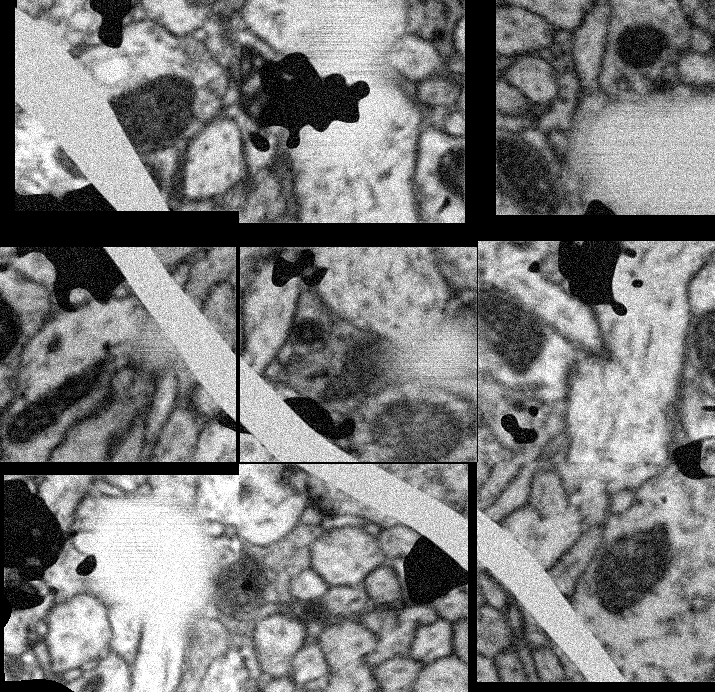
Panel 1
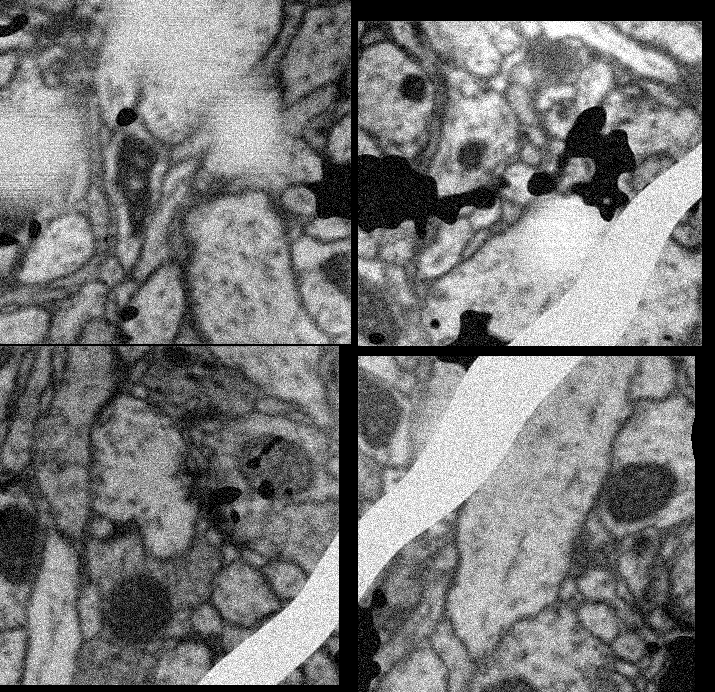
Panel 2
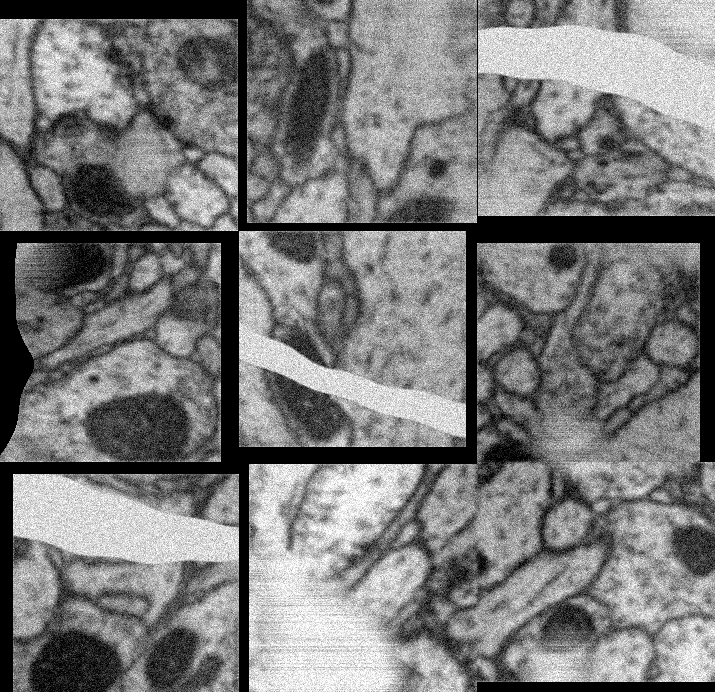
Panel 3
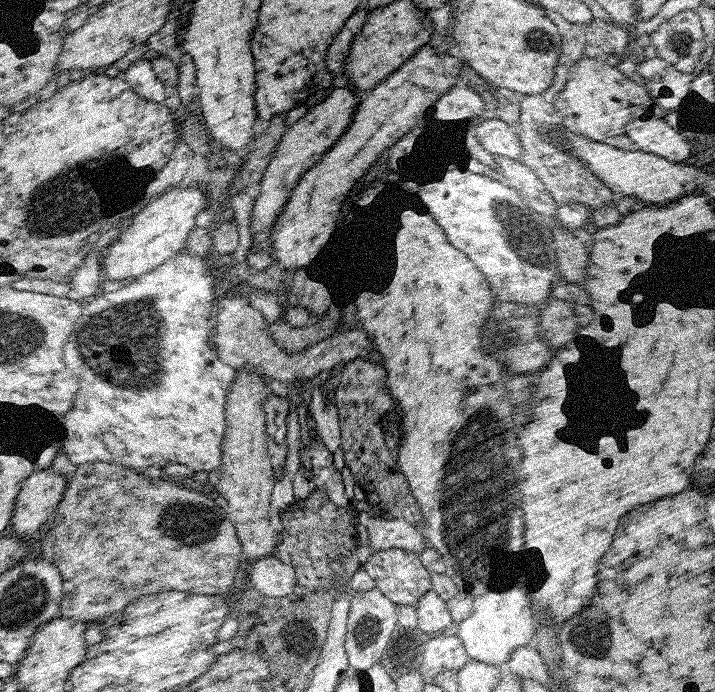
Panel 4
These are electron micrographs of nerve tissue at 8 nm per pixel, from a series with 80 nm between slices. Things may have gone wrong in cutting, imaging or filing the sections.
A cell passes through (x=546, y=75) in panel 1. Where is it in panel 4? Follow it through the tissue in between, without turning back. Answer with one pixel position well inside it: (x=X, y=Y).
(x=496, y=136)

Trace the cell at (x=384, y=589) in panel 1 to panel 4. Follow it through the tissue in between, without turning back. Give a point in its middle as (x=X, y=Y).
(x=432, y=614)

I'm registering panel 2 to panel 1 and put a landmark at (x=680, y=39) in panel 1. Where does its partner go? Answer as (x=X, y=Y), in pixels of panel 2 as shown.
(x=512, y=145)

